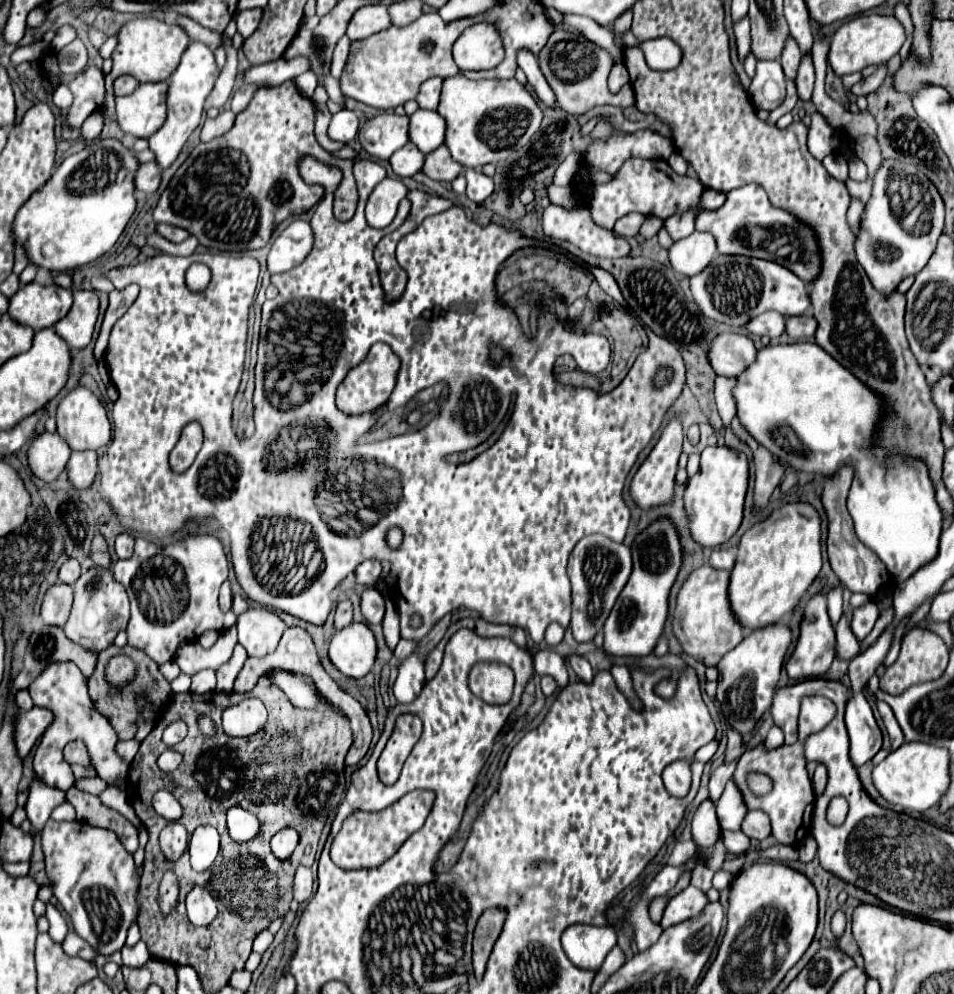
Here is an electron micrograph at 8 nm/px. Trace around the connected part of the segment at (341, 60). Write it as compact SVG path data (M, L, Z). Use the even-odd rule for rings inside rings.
M343 35L337 45L335 45L335 51L333 51L333 63L331 63L331 75L333 77L341 77L341 71L345 67L345 61L347 61L347 53L349 53L349 45L351 45L351 39L347 35Z

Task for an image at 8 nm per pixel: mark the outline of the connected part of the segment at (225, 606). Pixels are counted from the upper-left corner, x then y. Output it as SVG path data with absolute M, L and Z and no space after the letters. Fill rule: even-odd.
M225 581L225 583L221 585L219 603L221 603L221 609L223 609L223 611L229 611L229 609L231 609L231 603L233 603L233 595L231 595L231 587L229 587L229 581Z

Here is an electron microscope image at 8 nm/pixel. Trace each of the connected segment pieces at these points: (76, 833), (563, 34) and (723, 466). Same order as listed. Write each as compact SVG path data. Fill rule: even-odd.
M47 821L41 837L45 853L45 871L59 905L69 913L75 933L83 937L99 955L113 955L125 945L125 935L133 919L137 919L137 891L139 879L133 855L125 851L113 831L93 827L81 821Z
M557 29L549 37L545 49L539 55L541 61L541 71L545 79L549 81L551 89L557 95L557 105L567 111L569 115L581 117L589 109L597 105L619 105L619 107L629 107L635 101L635 93L631 87L621 89L617 95L613 95L607 89L607 77L613 67L613 57L609 51L601 49L599 45L587 41L581 33L575 29ZM583 69L583 71L581 71Z
M705 447L701 453L701 469L689 477L683 503L689 519L691 537L701 547L719 547L727 543L741 525L743 501L749 483L749 463L743 453L737 453L729 447Z

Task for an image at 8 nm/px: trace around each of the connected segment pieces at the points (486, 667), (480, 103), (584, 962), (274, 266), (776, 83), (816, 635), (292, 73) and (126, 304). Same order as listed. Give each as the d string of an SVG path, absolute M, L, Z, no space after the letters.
M498 662L477 663L473 667L473 677L469 677L469 689L483 701L507 703L514 688L514 673Z
M461 73L443 81L437 113L445 119L445 145L453 161L467 169L497 163L509 157L509 153L515 153L527 145L533 133L539 129L543 117L531 91L517 79L471 81Z
M571 925L565 929L561 943L573 965L597 973L607 953L617 944L617 932L614 927Z
M293 221L271 245L267 255L267 269L271 275L283 273L301 265L313 247L311 225L307 221Z
M757 61L757 75L747 93L757 109L773 111L779 107L785 99L785 75L779 61Z
M817 593L805 605L803 619L799 625L799 639L797 639L797 645L791 653L785 669L787 669L787 675L791 681L815 679L815 677L821 677L827 673L833 659L835 659L835 629L829 621L829 615L827 615L827 599L823 593Z
M295 57L289 61L277 59L271 63L263 63L257 67L251 67L245 73L245 83L269 83L269 85L279 85L287 79L295 79L301 73L309 71L311 63L305 57Z
M125 287L123 291L113 291L113 293L109 295L109 307L107 307L107 313L105 313L105 319L103 319L99 337L97 337L97 341L95 341L95 359L97 359L97 361L101 361L103 355L105 355L111 327L113 327L115 321L135 303L137 295L139 295L139 287Z

